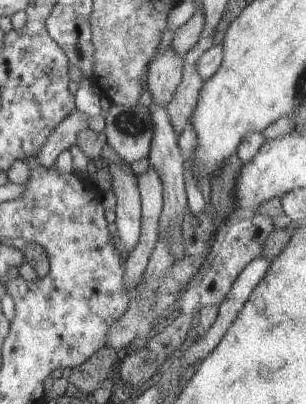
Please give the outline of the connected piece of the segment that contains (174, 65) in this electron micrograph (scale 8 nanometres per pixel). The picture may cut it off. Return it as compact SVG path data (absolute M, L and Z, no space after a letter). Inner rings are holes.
M171 45L169 47L154 56L154 59L150 62L148 86L146 88L152 95L152 101L164 107L174 98L174 92L180 85L184 74L184 56L178 56L178 52L174 52Z

